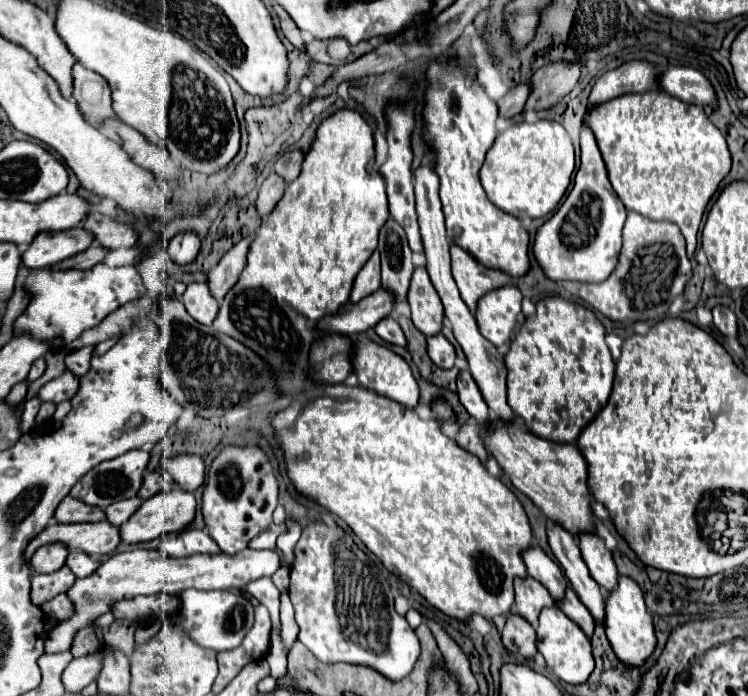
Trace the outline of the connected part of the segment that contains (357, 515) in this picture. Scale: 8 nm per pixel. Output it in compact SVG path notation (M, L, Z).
M340 108L340 110L332 112L328 118L320 120L320 124L316 128L316 136L314 136L314 140L312 140L312 144L310 144L310 148L304 156L300 176L286 188L282 200L270 212L268 220L262 222L258 234L256 234L256 238L250 246L248 264L246 264L244 272L240 274L240 280L232 286L232 290L222 300L220 312L218 312L212 328L240 340L244 346L248 346L258 356L262 356L276 370L276 384L280 386L280 392L288 398L294 398L294 402L288 408L282 408L274 414L272 426L276 430L276 438L282 444L284 456L288 460L288 476L296 484L296 488L302 494L316 500L318 504L322 504L324 508L328 508L330 512L338 514L354 530L354 534L366 544L366 548L370 552L374 552L392 574L396 574L402 582L406 582L412 590L416 590L430 606L438 608L440 612L444 612L446 616L456 618L456 620L468 620L472 614L480 614L486 620L492 620L494 616L506 616L506 614L512 612L512 606L514 606L514 586L512 584L514 584L514 578L526 578L526 566L524 566L524 560L522 560L522 552L532 546L532 528L530 528L528 516L526 516L522 504L518 502L518 498L512 494L512 490L500 478L490 476L490 472L484 468L484 464L474 454L460 448L456 444L456 440L444 436L440 432L440 426L438 426L436 420L424 420L412 408L406 408L406 406L402 406L402 404L398 404L390 398L384 398L384 396L380 396L372 390L366 390L366 388L360 388L360 386L322 386L322 384L312 386L312 382L308 382L308 378L304 376L306 374L304 370L308 366L310 344L318 338L318 332L316 332L318 320L326 314L334 314L344 302L348 302L352 282L354 282L358 270L364 266L364 262L376 250L380 226L384 226L384 222L390 216L384 178L374 168L374 162L376 162L376 152L374 152L372 128L368 126L368 122L362 118L362 114L358 110Z

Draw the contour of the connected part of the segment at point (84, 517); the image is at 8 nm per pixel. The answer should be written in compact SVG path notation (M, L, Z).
M68 496L56 508L54 518L56 518L56 522L62 522L62 524L74 524L74 522L100 522L100 520L106 520L106 514L102 508L88 506L80 500Z

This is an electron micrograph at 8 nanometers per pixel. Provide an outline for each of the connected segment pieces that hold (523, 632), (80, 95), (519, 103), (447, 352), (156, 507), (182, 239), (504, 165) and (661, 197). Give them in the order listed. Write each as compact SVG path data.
M518 614L508 616L506 626L502 630L502 642L506 644L506 648L516 650L524 658L534 658L536 656L536 632Z
M78 62L74 64L74 100L94 126L100 126L100 120L114 114L108 82Z
M518 84L518 86L510 88L508 94L498 100L500 114L506 116L506 118L512 118L512 116L520 114L528 96L530 96L530 84Z
M436 334L436 336L430 336L428 338L428 354L432 358L432 362L440 368L446 368L450 370L454 366L454 360L456 360L456 350L454 346L446 340L444 334Z
M174 488L170 492L158 492L156 496L144 500L140 508L120 526L122 542L138 544L138 542L154 540L164 532L180 532L194 520L194 514L196 514L196 500L192 492L186 492L180 488Z
M192 232L178 234L168 244L168 254L170 254L172 262L178 266L186 266L186 264L194 262L198 252L200 252L200 238Z
M538 120L536 124L528 124L528 122L520 122L520 124L512 124L510 128L506 128L502 134L496 136L492 148L486 154L486 160L482 164L480 170L480 180L482 186L488 194L488 198L492 200L494 206L498 206L500 210L514 214L514 216L530 216L530 218L542 218L546 214L550 214L558 202L562 200L572 172L574 172L574 146L566 134L566 130L562 128L562 124L554 122L554 120Z
M650 90L644 94L624 94L602 104L594 104L586 110L582 122L594 132L596 144L606 162L612 188L616 190L626 210L634 210L650 220L670 220L678 224L686 238L688 256L692 258L696 250L696 234L706 204L718 190L722 178L730 172L732 162L726 138L708 120L704 108L686 104L670 94Z

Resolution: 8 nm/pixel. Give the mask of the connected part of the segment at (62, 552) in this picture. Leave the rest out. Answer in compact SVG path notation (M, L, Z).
M46 544L34 552L34 556L30 558L30 566L38 574L50 574L64 566L66 556L68 556L68 548L60 544Z

